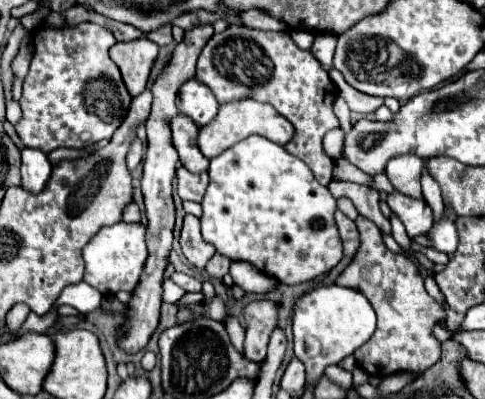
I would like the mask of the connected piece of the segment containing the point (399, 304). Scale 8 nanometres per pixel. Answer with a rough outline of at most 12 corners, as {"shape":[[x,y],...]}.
{"shape":[[358,217],[360,249],[336,285],[378,315],[354,353],[372,377],[440,359],[446,309],[418,267]]}

